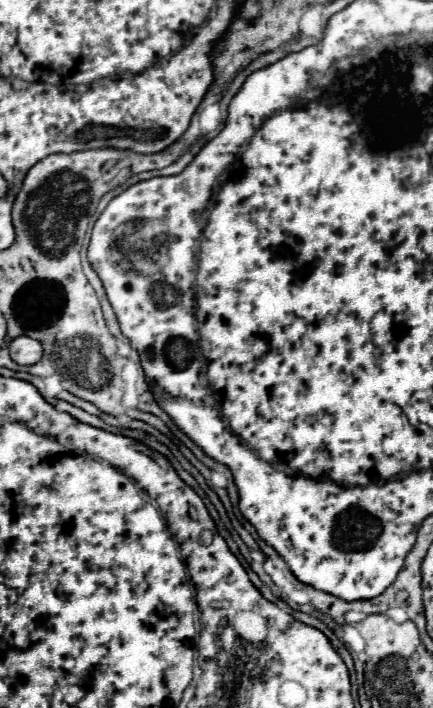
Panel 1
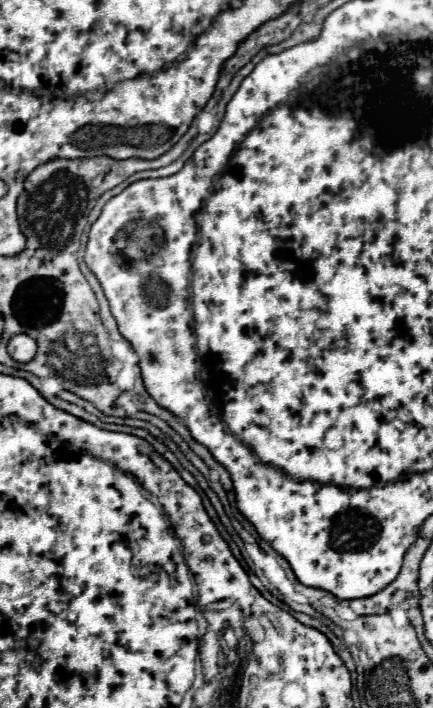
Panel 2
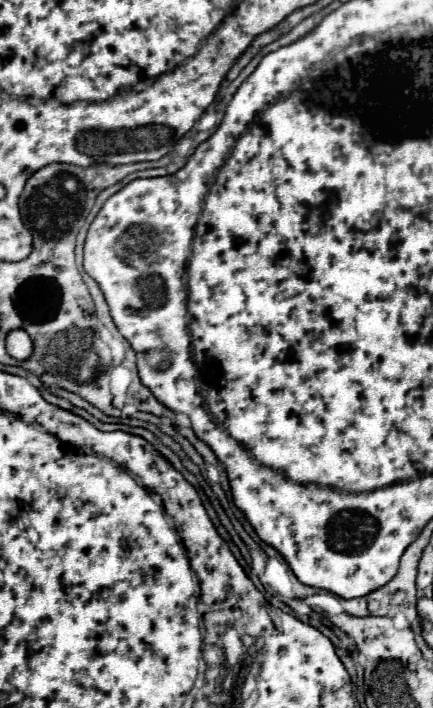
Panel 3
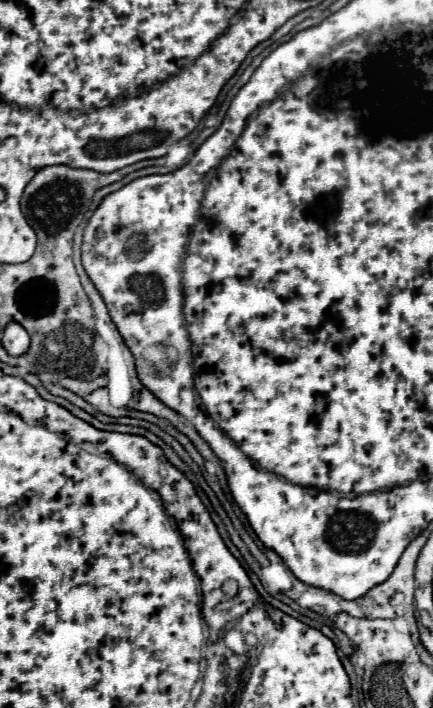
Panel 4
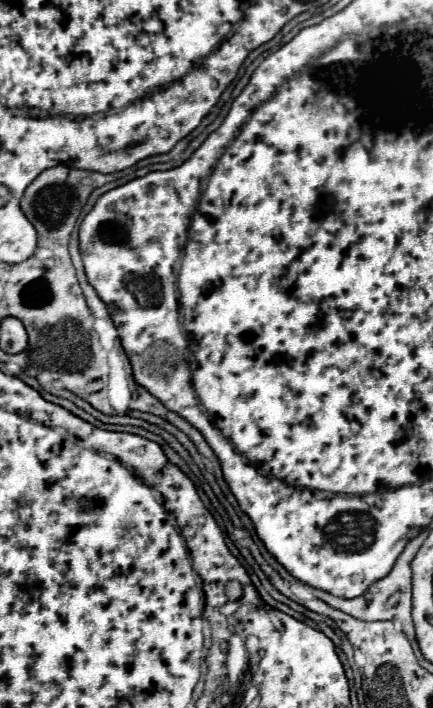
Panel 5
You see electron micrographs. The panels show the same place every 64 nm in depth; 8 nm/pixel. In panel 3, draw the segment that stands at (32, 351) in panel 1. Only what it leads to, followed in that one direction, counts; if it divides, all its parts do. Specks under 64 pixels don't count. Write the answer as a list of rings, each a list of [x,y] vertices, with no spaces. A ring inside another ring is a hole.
[[[12,330],[6,338],[6,350],[16,360],[26,360],[32,354],[32,348],[34,344],[24,330]]]

